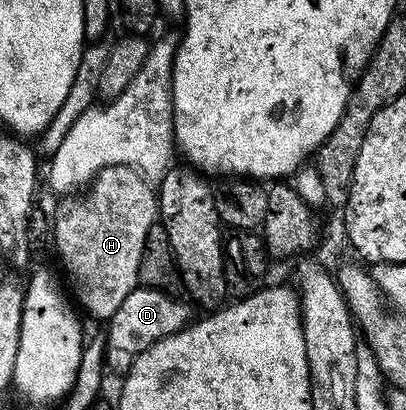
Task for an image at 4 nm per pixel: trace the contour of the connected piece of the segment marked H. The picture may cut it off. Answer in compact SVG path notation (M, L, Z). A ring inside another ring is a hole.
M103 169L96 180L91 182L87 190L88 197L81 201L72 201L56 217L56 253L76 288L75 300L80 300L79 308L92 317L107 319L126 303L126 295L140 285L138 267L142 259L142 251L146 243L146 235L150 227L157 224L159 218L158 201L155 196L143 197L138 190L132 189L127 193L122 182L116 178L117 174L111 169Z

